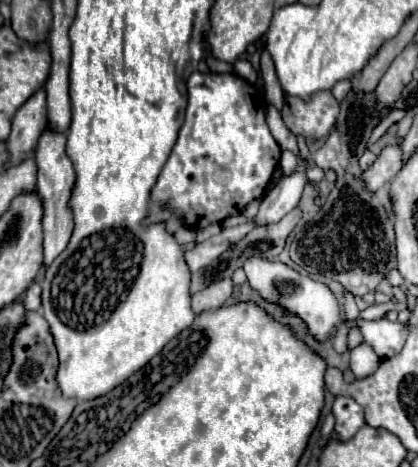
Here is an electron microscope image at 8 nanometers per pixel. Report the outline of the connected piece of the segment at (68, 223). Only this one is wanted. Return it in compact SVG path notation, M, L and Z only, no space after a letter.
M44 130L38 148L36 148L36 164L38 164L38 186L36 194L42 200L44 206L44 216L42 216L42 226L44 226L44 264L50 266L52 260L68 246L68 238L72 234L72 212L68 210L68 198L72 196L72 186L76 182L76 172L66 156L66 134L50 132Z

